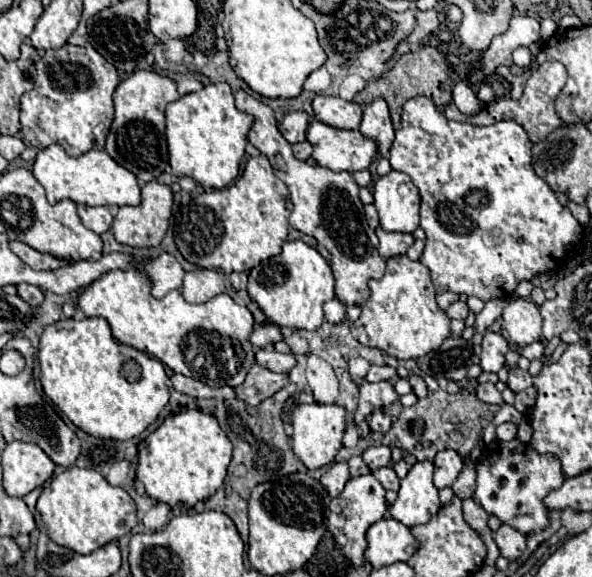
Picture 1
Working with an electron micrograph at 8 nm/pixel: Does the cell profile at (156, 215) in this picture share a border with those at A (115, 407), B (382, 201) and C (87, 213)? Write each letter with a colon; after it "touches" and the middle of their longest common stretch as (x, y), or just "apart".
A: apart
B: apart
C: touches (112, 220)

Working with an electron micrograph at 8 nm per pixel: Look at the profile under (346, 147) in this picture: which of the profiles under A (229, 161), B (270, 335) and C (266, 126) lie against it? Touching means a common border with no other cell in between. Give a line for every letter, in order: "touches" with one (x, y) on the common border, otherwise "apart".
A: apart
B: apart
C: touches (332, 169)

